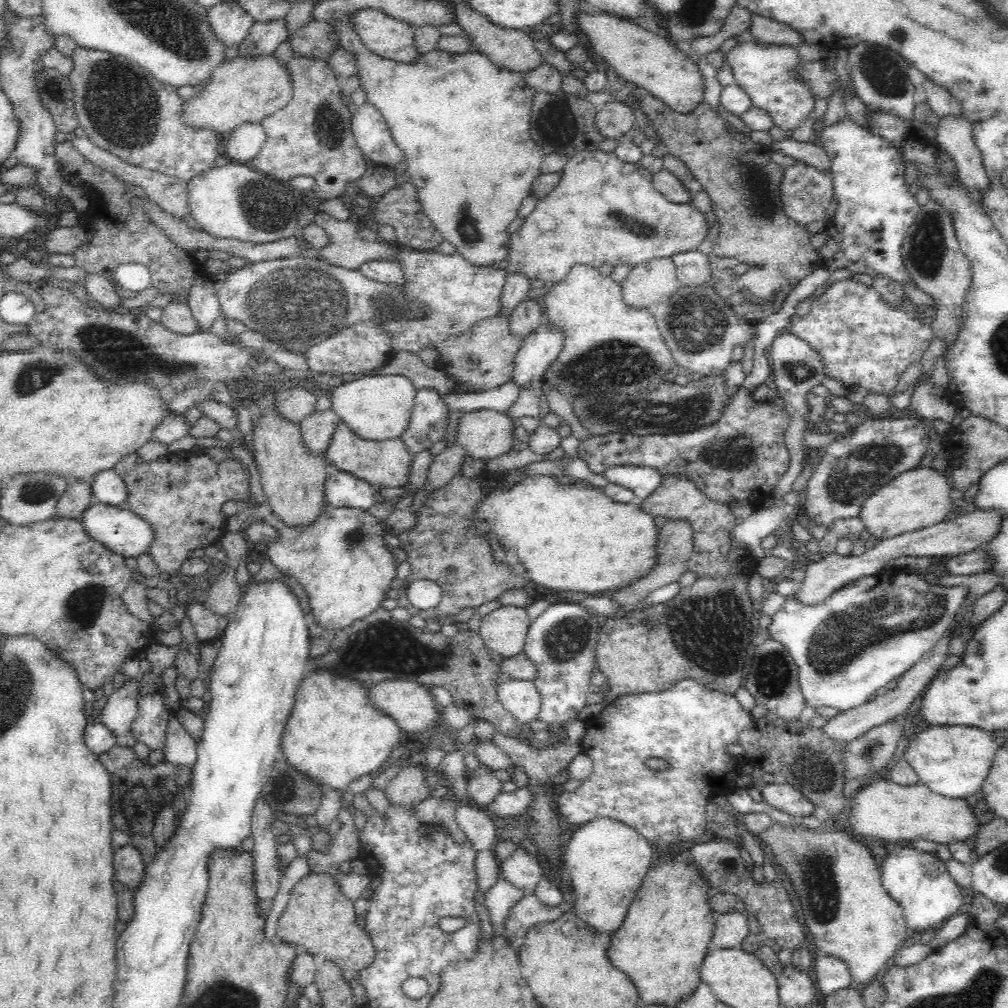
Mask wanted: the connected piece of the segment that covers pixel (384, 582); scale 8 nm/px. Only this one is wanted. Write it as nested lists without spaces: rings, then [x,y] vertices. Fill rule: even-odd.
[[[248,495],[245,499],[238,501],[238,504],[240,504],[240,510],[226,518],[226,522],[224,522],[226,532],[240,532],[241,525],[244,525],[247,520],[260,521],[272,529],[276,529],[278,538],[276,538],[276,542],[268,545],[266,558],[276,567],[280,575],[284,575],[290,580],[294,578],[296,583],[302,586],[308,597],[310,616],[312,616],[314,624],[326,630],[350,629],[354,622],[370,616],[380,607],[380,602],[385,599],[385,593],[396,586],[397,564],[384,546],[383,534],[386,532],[386,527],[382,527],[381,522],[368,512],[358,508],[337,507],[324,500],[322,515],[313,526],[304,529],[290,529],[278,520],[265,501],[258,503],[258,501],[254,501],[252,495]]]

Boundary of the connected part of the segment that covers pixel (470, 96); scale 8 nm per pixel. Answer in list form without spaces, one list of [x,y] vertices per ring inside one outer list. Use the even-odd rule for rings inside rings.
[[[346,14],[338,23],[337,30],[340,37],[340,48],[348,51],[354,59],[356,59],[356,76],[360,81],[360,90],[366,95],[366,103],[370,104],[374,109],[380,112],[384,121],[388,125],[390,134],[396,143],[396,146],[402,150],[405,156],[405,163],[408,167],[406,177],[411,184],[416,188],[419,201],[422,203],[422,208],[434,228],[444,237],[444,240],[451,242],[458,253],[462,255],[468,262],[478,265],[479,267],[488,267],[493,262],[500,265],[502,259],[507,253],[507,238],[510,235],[505,233],[506,227],[514,217],[522,200],[530,195],[530,188],[534,178],[538,178],[540,166],[545,154],[542,154],[540,147],[530,138],[529,123],[530,112],[532,110],[533,99],[535,93],[524,83],[524,76],[518,73],[510,73],[510,71],[497,69],[490,63],[490,59],[484,57],[481,53],[470,50],[463,54],[448,54],[439,49],[420,55],[414,62],[395,62],[392,60],[382,59],[374,52],[366,49],[366,46],[360,41],[356,31],[349,26],[349,15]]]

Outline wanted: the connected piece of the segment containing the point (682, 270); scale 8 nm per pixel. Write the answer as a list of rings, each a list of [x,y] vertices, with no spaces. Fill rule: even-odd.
[[[697,250],[668,256],[676,265],[676,274],[682,287],[696,287],[710,280],[709,257]]]

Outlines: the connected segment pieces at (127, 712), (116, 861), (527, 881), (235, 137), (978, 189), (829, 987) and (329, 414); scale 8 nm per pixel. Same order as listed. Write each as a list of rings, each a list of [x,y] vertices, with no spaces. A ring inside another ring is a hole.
[[[128,677],[123,689],[114,690],[104,707],[97,712],[100,722],[115,736],[117,744],[123,743],[136,718],[138,699],[134,689],[139,685],[139,681],[140,678],[136,680]]]
[[[130,843],[113,850],[113,876],[124,886],[135,889],[140,882],[145,863],[140,853]]]
[[[522,843],[517,845],[517,849],[508,860],[500,863],[499,870],[501,878],[506,879],[526,895],[534,894],[543,876],[536,857],[532,857],[528,847]]]
[[[259,122],[242,124],[224,138],[225,157],[230,163],[249,164],[259,153],[265,134]]]
[[[963,114],[960,116],[939,116],[936,140],[954,161],[956,174],[963,186],[976,200],[988,190],[990,179],[982,162],[982,155],[973,137],[974,122]]]
[[[816,951],[816,988],[823,997],[853,986],[848,967],[839,958]]]
[[[331,409],[326,412],[312,412],[303,418],[298,425],[305,449],[310,454],[323,454],[331,441],[333,428],[339,422],[339,416]]]

